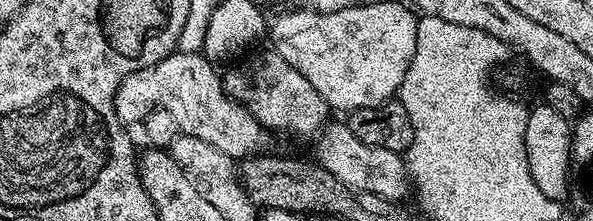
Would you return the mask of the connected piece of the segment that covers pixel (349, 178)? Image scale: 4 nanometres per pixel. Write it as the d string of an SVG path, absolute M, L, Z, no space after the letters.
M333 121L320 131L316 142L315 161L326 171L334 175L346 188L356 190L360 194L373 194L393 200L410 194L410 179L405 159L401 155L390 152L390 148L374 148L370 144L362 144L354 132L343 121Z

